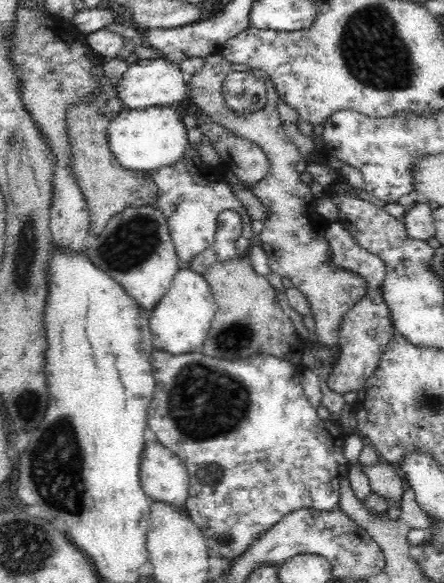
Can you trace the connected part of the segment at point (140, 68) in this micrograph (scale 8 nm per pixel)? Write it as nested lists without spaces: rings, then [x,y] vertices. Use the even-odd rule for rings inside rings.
[[[162,58],[140,59],[128,66],[118,81],[116,94],[122,99],[126,109],[150,108],[150,106],[179,105],[188,96],[188,80],[179,65],[174,65]]]

